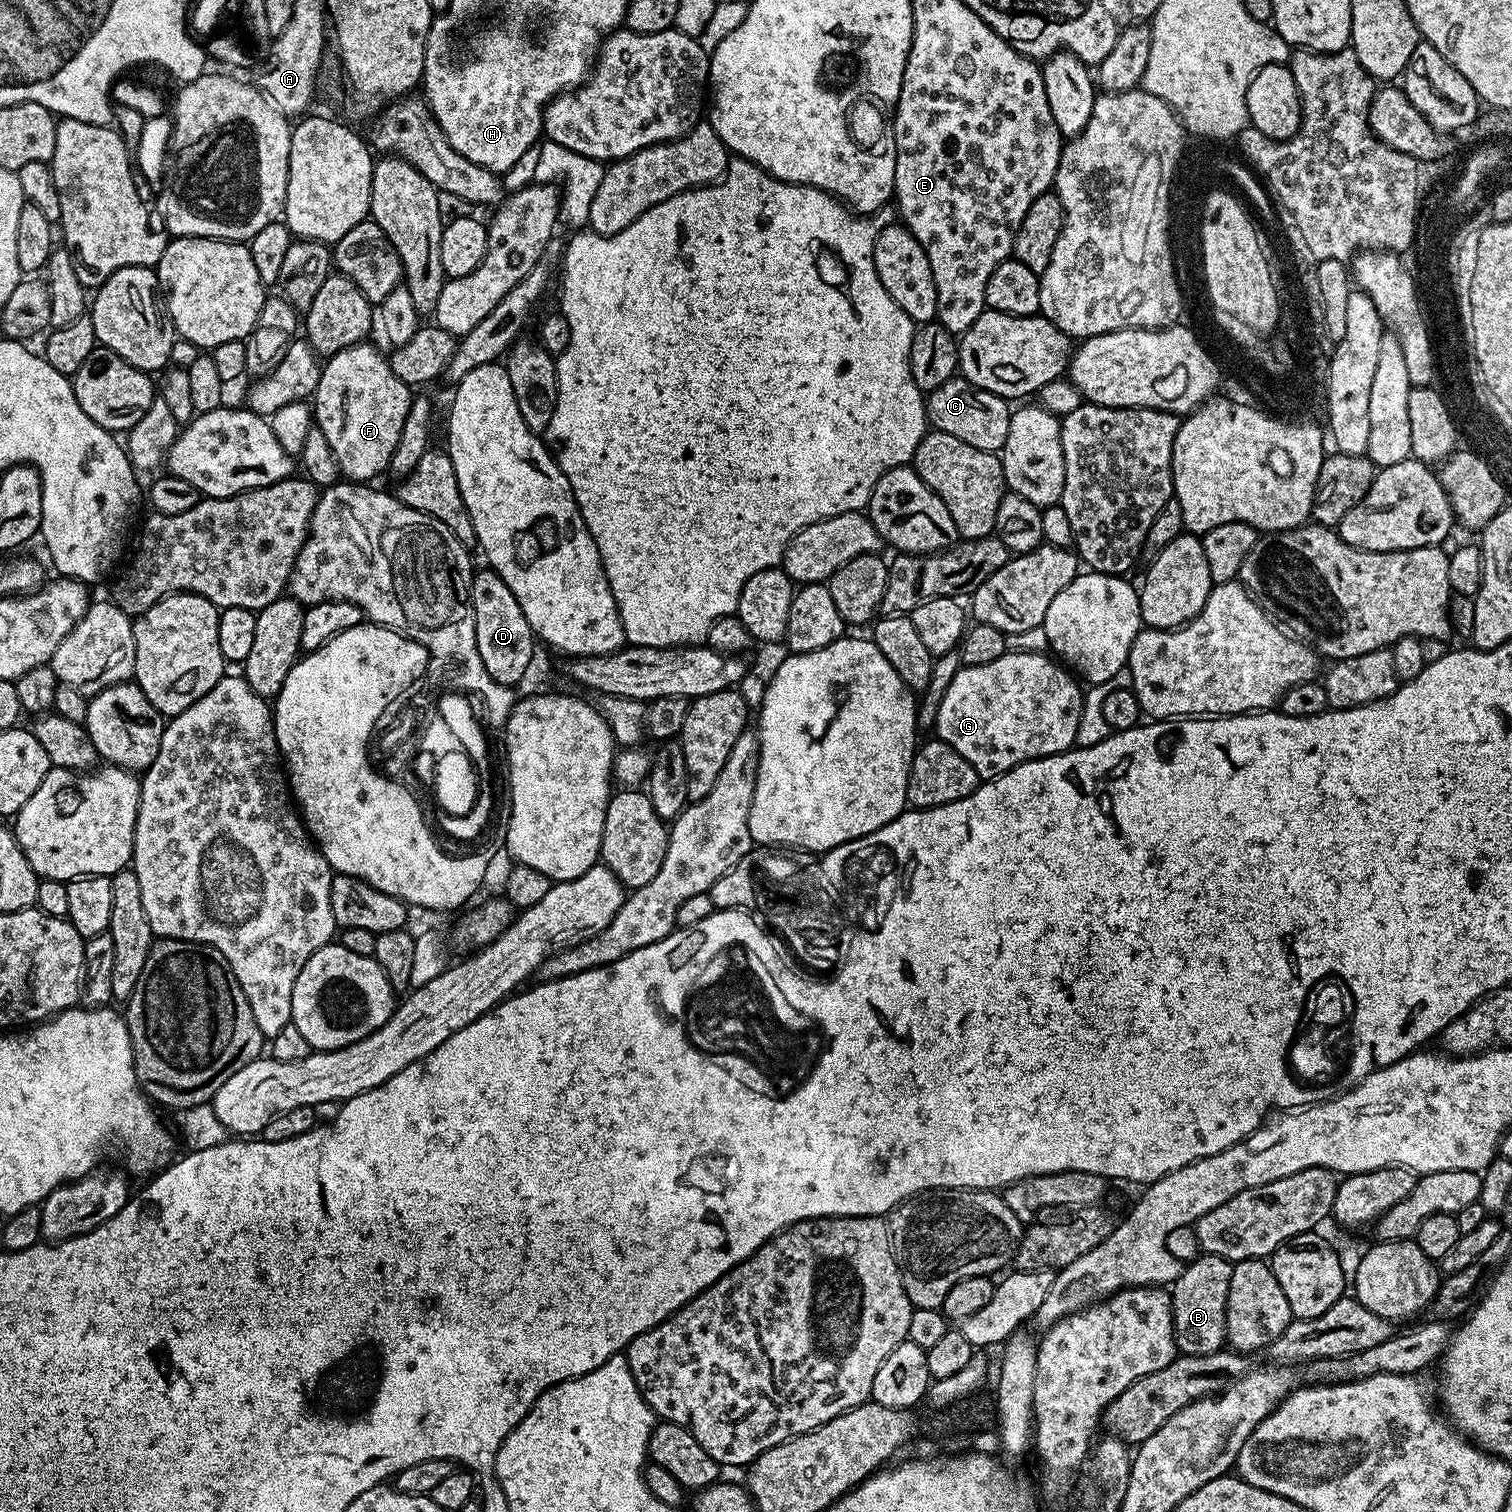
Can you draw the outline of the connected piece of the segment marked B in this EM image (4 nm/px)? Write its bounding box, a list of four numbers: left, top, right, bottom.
[1170,1254,1233,1356]

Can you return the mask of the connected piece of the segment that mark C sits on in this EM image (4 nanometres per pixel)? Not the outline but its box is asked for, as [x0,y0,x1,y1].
[926,378,1010,453]

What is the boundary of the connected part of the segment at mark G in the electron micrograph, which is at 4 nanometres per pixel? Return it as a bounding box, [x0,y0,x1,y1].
[934,651,1084,781]

